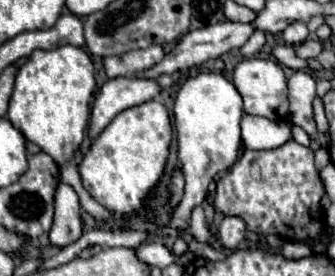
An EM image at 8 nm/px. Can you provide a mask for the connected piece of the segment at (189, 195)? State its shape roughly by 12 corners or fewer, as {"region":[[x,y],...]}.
{"region":[[220,72],[174,102],[186,176],[170,228],[188,228],[214,174],[242,146],[240,94]]}

